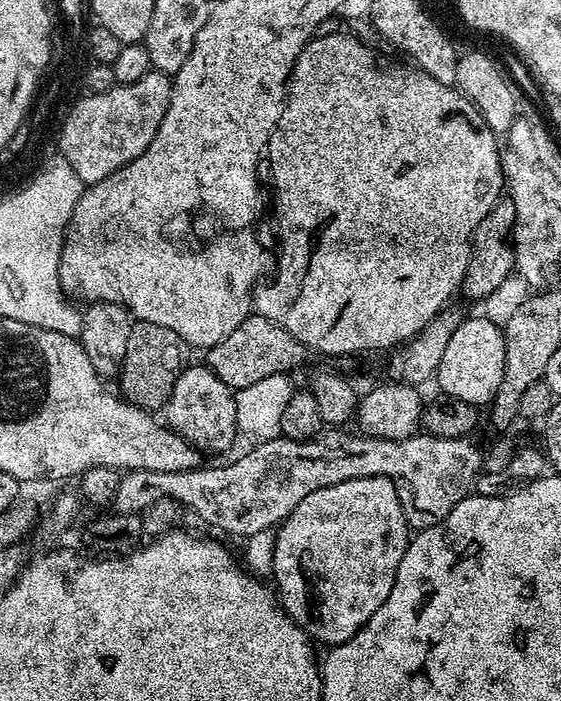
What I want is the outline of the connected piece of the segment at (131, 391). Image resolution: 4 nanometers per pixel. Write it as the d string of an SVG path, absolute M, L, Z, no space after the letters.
M145 320L135 321L126 342L126 354L118 373L119 393L130 404L154 412L167 403L177 374L184 366L184 343L172 330Z

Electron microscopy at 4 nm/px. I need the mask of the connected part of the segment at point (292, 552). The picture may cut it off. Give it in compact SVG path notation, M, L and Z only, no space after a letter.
M385 476L354 478L306 494L284 523L276 528L274 558L270 571L276 575L278 600L285 612L317 645L346 642L386 602L394 586L398 562L406 554L410 539L406 505L398 498L394 482Z

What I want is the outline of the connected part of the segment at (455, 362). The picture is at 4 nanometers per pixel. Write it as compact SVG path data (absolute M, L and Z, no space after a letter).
M484 316L461 319L460 325L450 334L442 362L438 366L434 380L440 383L439 391L445 396L461 399L477 406L487 405L496 396L498 386L502 386L502 374L506 362L504 330L499 323Z

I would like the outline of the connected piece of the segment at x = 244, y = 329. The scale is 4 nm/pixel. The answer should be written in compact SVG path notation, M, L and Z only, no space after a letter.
M249 314L242 326L238 326L222 342L218 342L213 348L207 349L206 367L226 386L233 390L239 390L246 386L254 386L254 382L262 382L262 378L267 376L278 376L281 374L290 374L294 368L300 368L304 360L313 359L314 353L311 348L298 342L282 326L270 322L265 316Z

